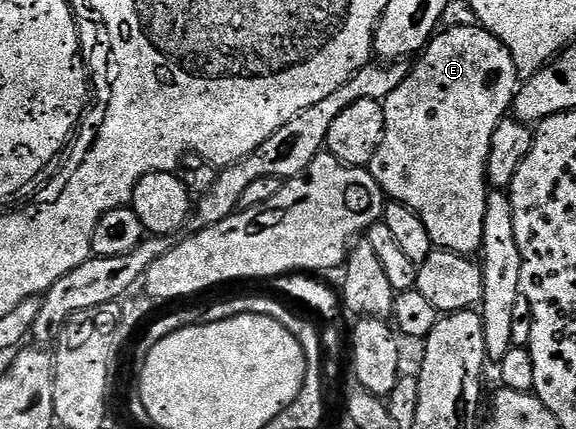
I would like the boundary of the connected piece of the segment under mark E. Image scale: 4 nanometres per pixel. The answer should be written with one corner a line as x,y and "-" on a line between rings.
476,24
435,33
413,62
404,83
386,97
386,130
368,168
390,201
406,205
424,219
424,227
428,227
435,247
463,255
474,255
481,250
488,196
486,164
492,135
502,118
511,112
519,88
516,63
504,43

